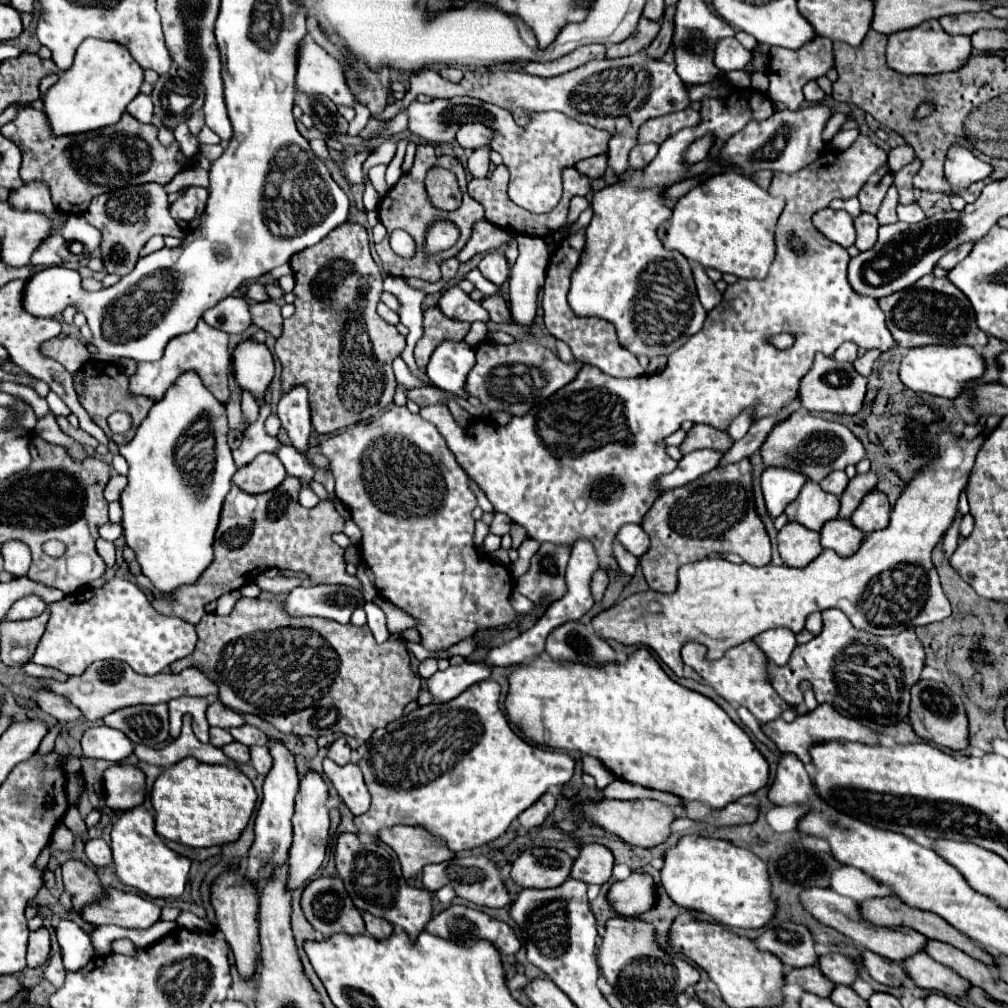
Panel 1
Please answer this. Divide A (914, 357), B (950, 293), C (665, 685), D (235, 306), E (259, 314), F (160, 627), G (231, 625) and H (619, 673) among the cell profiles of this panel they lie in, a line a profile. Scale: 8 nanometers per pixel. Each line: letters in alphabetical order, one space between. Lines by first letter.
A
B
C H
D
E
F
G

